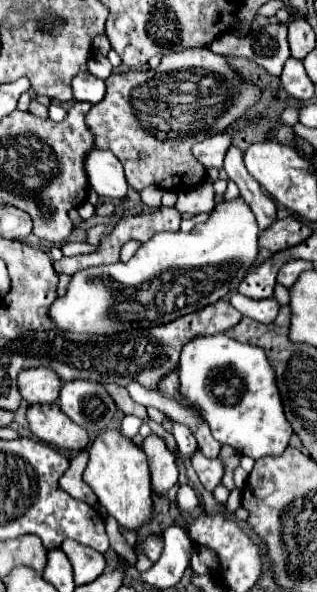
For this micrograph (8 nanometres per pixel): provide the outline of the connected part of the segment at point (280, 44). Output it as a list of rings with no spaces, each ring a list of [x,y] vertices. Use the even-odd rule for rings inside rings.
[[[272,23],[244,37],[236,37],[234,33],[224,33],[214,39],[210,51],[220,55],[244,57],[264,67],[270,75],[278,77],[282,73],[284,61],[290,57],[290,49],[286,41],[286,25]]]

